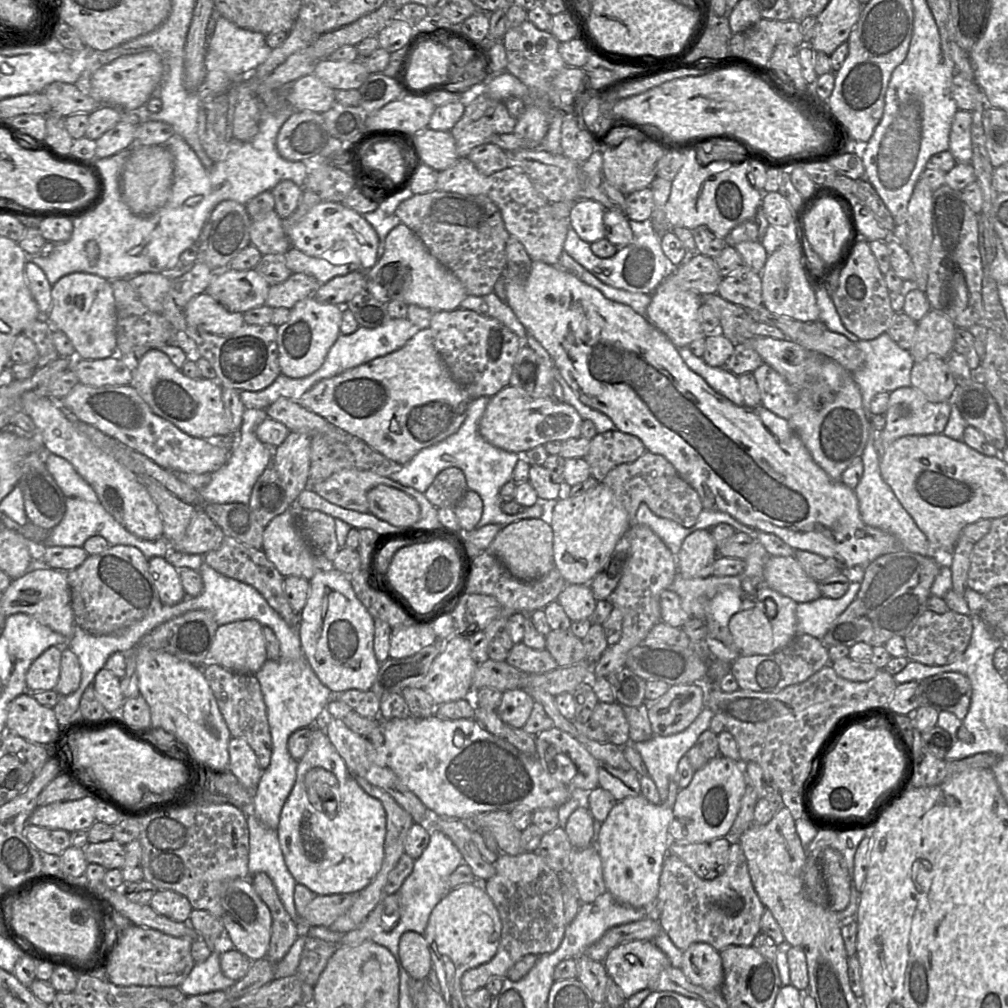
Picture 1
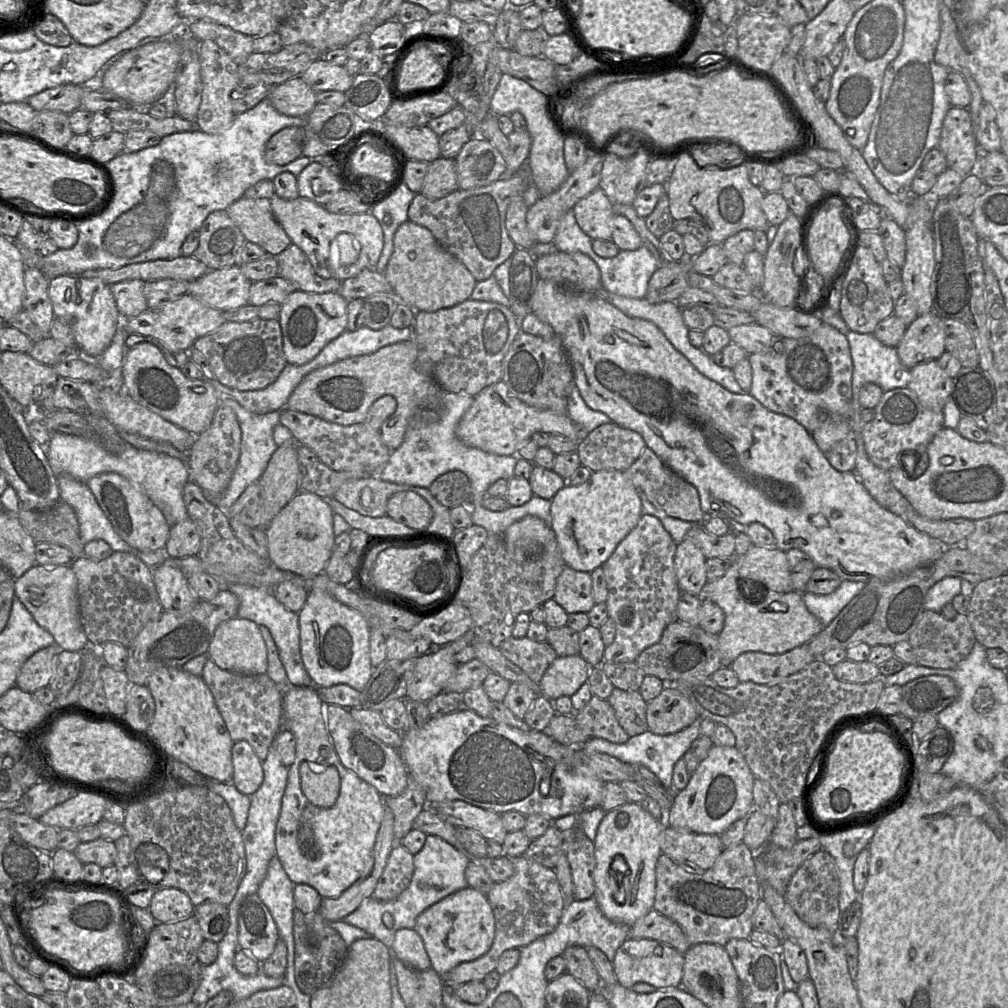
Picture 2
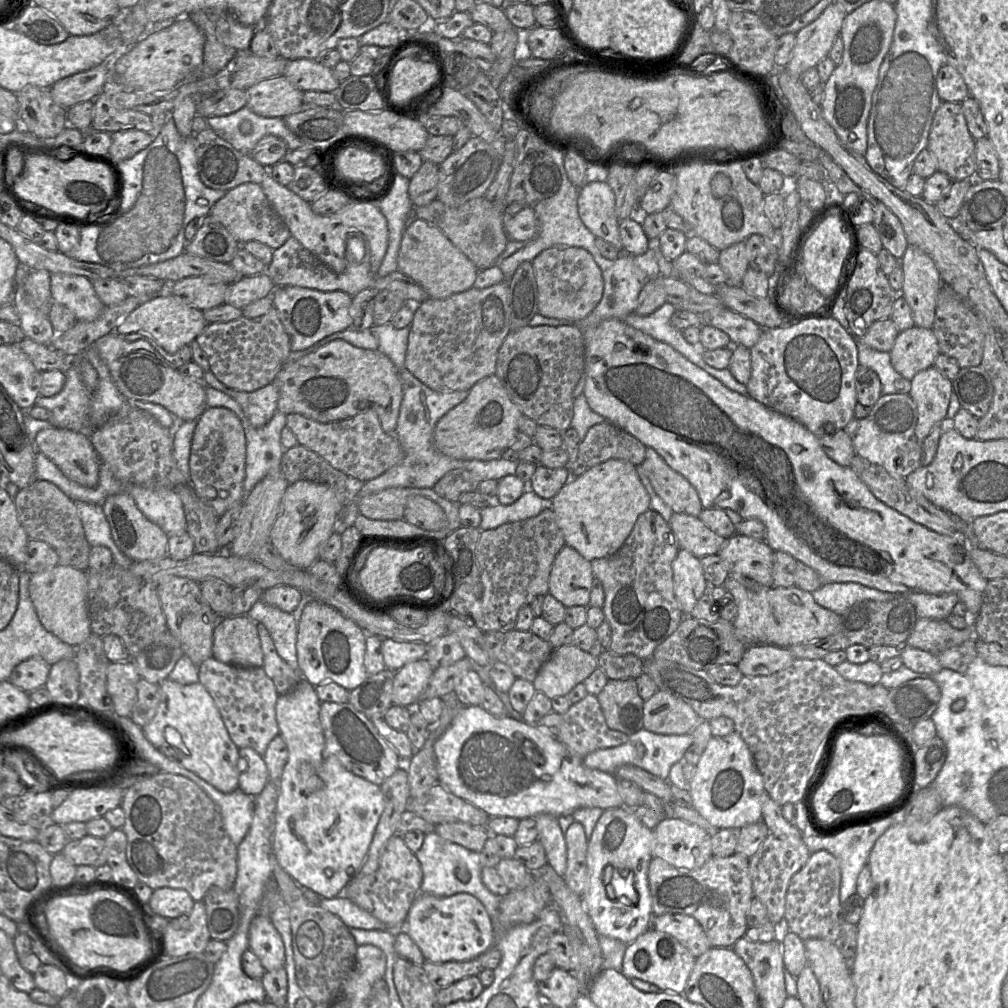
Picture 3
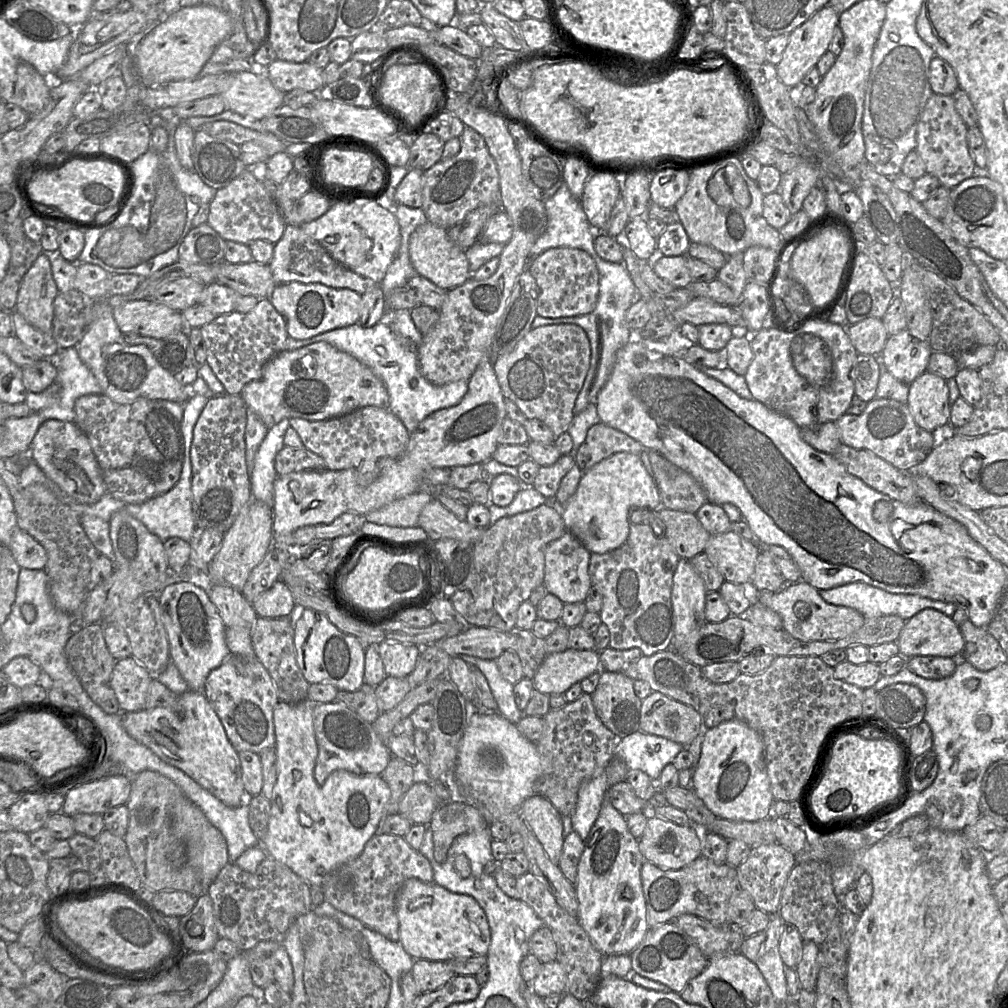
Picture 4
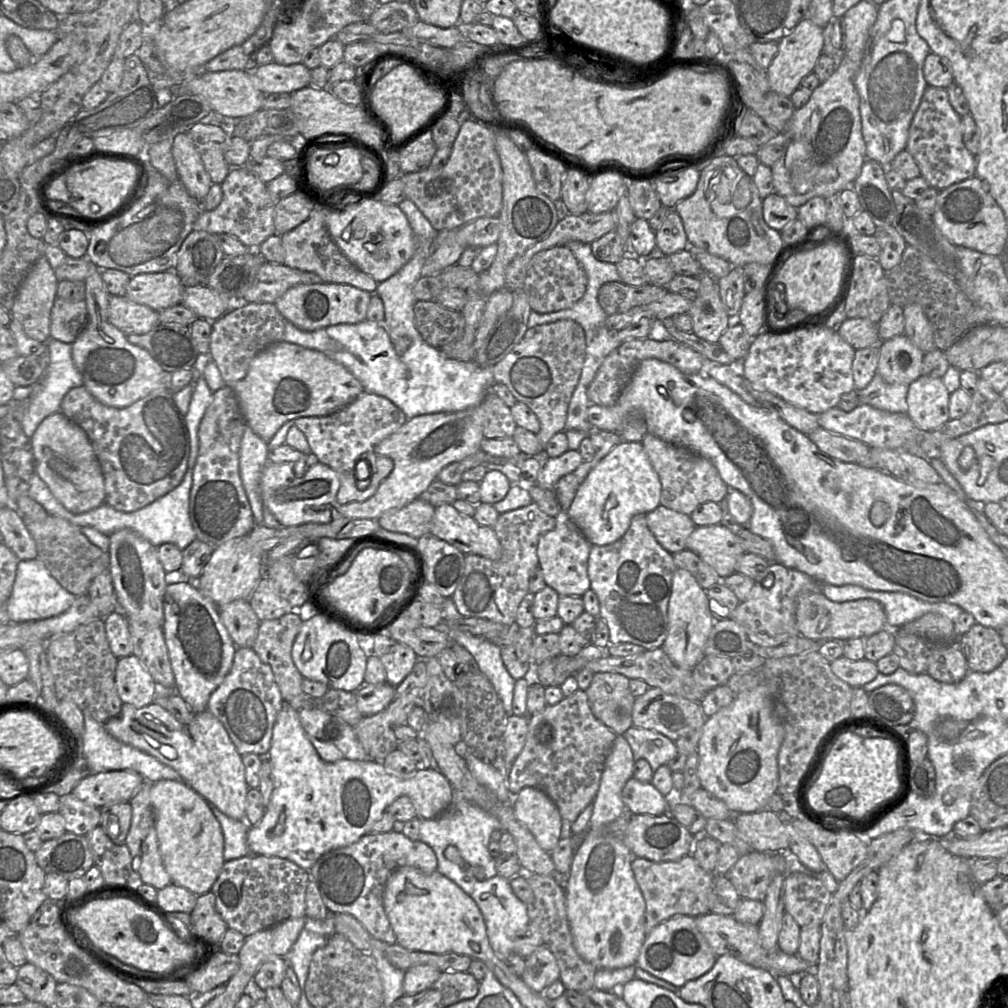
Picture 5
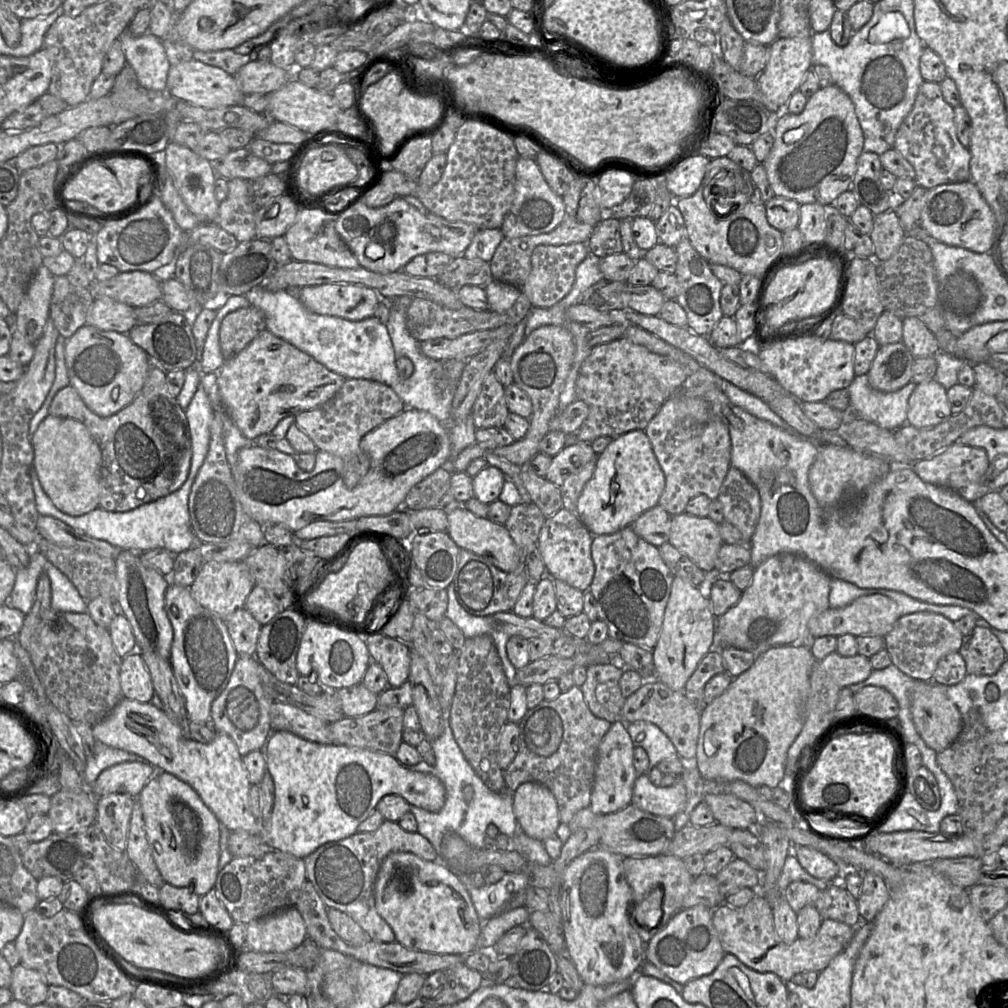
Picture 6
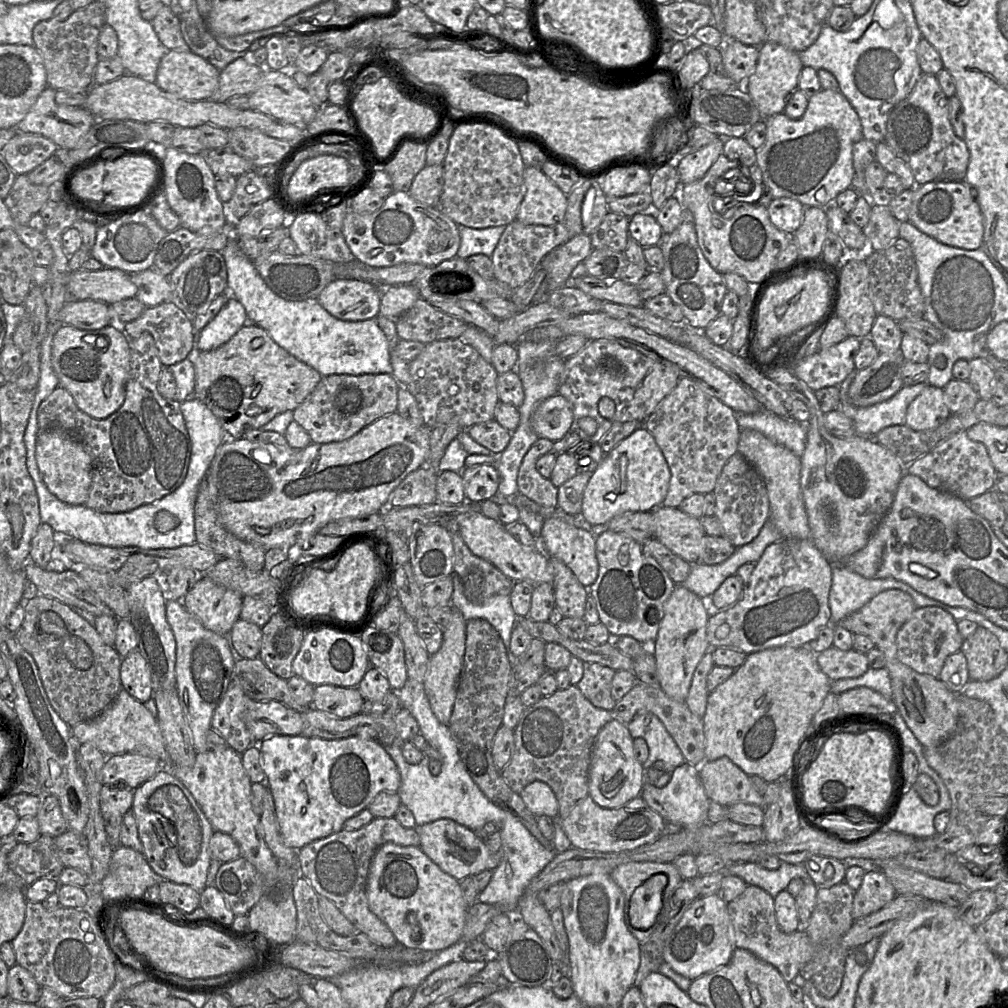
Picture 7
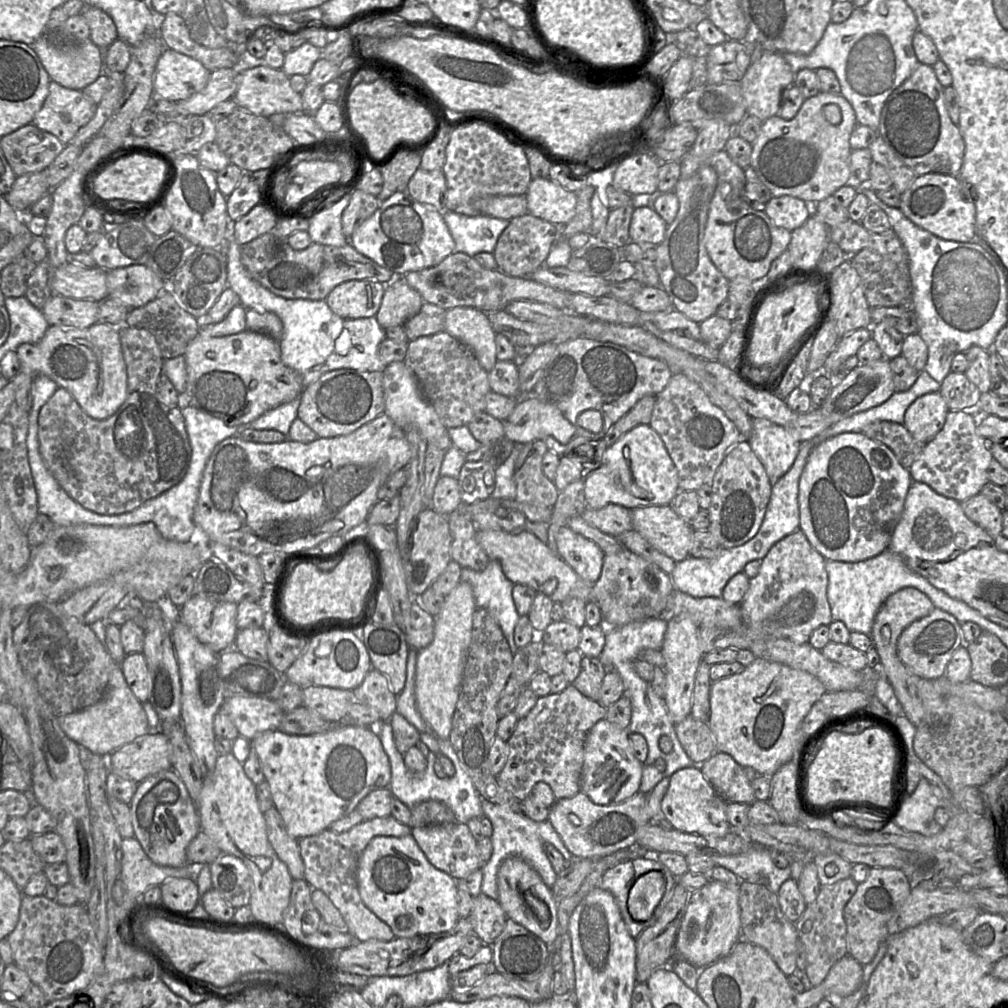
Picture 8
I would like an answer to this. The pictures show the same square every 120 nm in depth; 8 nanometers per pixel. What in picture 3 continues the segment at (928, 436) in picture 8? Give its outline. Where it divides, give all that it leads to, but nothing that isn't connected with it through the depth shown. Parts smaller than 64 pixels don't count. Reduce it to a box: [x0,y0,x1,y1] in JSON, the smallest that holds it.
[909,366,952,439]

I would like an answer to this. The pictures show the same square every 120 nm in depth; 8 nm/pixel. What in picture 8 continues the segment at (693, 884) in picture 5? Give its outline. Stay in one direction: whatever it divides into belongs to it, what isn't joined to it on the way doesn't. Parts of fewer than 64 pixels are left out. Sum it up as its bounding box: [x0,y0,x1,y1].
[598,855,677,939]

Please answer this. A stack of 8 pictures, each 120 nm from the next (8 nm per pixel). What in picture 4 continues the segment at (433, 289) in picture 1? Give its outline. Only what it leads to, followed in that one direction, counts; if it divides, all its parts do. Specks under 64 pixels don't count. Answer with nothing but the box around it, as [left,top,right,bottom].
[409,222,471,290]

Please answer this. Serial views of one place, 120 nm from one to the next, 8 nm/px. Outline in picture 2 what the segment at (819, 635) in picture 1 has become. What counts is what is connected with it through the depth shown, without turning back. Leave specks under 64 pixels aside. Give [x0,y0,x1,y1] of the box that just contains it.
[803,580,865,627]

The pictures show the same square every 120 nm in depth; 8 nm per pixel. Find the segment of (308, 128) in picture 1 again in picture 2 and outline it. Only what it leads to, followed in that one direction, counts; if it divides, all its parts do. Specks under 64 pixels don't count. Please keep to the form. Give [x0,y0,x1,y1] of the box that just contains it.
[266,126,308,166]

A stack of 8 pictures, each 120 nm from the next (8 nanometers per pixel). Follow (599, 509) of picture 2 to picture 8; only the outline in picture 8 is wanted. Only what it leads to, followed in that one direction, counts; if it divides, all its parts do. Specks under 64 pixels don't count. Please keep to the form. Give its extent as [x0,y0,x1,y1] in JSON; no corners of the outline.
[584,425,678,509]

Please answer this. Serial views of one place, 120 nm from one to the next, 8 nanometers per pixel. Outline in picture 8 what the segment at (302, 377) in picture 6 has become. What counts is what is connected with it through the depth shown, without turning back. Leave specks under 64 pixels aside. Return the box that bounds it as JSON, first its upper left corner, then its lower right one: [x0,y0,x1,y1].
[183,330,305,427]

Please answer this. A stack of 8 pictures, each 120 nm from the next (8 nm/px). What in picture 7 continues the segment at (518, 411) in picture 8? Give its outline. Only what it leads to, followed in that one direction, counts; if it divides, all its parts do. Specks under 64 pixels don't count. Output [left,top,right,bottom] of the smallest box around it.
[531,394,572,442]

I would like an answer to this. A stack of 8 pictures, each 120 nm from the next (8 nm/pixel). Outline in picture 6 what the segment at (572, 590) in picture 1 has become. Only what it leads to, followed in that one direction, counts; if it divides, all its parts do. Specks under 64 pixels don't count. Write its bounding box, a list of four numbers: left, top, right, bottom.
[538,508,595,591]

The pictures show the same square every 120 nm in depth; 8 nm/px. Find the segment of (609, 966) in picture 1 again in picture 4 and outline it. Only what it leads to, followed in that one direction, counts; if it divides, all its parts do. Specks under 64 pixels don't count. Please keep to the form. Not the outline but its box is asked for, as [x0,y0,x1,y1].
[630,920,710,993]

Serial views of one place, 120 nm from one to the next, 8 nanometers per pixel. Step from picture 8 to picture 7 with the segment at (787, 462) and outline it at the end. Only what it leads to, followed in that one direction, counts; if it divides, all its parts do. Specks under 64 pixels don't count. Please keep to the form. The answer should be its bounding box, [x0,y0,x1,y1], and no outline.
[735,410,807,457]

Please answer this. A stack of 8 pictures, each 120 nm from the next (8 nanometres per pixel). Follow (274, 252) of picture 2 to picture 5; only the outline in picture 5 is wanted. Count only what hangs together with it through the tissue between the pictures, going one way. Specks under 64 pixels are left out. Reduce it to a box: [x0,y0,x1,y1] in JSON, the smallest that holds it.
[194,167,277,249]

